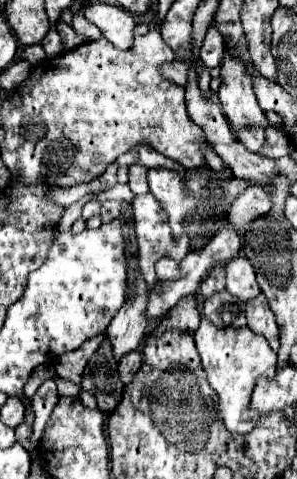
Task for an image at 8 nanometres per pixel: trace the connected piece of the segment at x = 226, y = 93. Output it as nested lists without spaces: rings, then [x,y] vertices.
[[[225,52],[221,58],[221,86],[217,94],[223,114],[235,130],[241,130],[243,124],[264,129],[272,126],[259,108],[251,84],[253,82],[251,74],[247,72],[247,64],[231,52]]]

